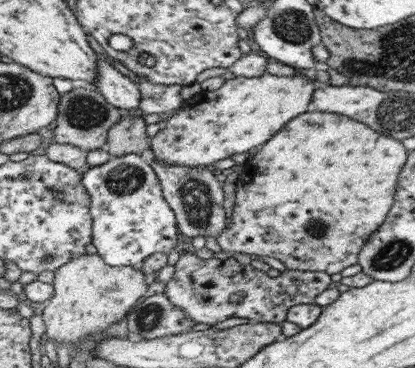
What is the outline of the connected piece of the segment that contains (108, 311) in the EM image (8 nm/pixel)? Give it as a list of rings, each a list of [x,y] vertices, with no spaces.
[[[83,254],[81,258],[73,258],[71,262],[67,262],[65,266],[61,266],[59,270],[54,272],[52,281],[54,286],[53,296],[47,301],[47,305],[42,313],[43,321],[47,325],[47,332],[44,339],[66,344],[69,350],[74,350],[73,346],[79,346],[87,336],[91,334],[103,334],[114,323],[124,319],[129,313],[132,306],[137,300],[145,294],[148,285],[145,283],[145,274],[141,270],[135,270],[129,266],[107,266],[105,262],[97,254]]]

